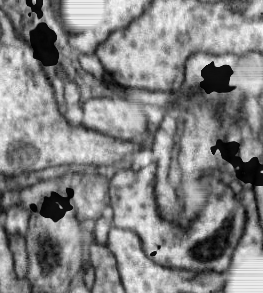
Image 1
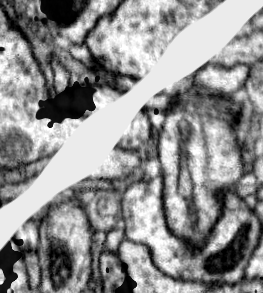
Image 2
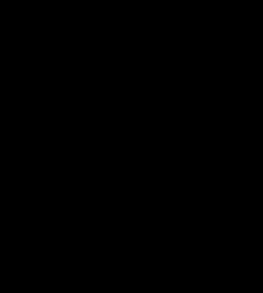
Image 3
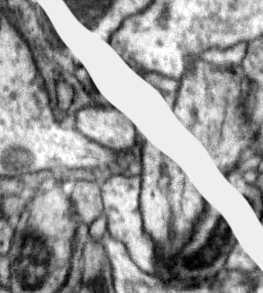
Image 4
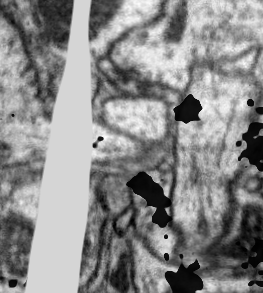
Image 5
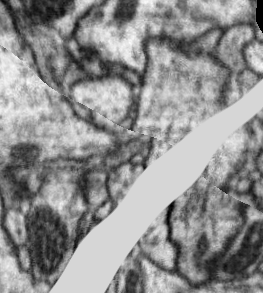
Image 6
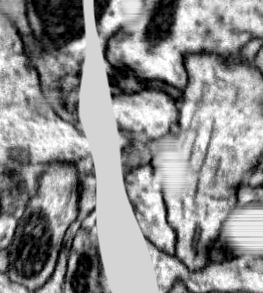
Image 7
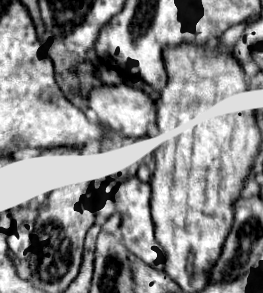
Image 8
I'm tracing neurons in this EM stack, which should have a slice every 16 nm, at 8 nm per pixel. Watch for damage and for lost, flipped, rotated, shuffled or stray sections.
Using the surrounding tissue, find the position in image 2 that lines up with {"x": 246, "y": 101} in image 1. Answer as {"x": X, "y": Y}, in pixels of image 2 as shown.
{"x": 259, "y": 116}

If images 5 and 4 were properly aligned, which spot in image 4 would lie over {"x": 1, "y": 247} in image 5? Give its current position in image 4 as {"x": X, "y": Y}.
{"x": 12, "y": 262}

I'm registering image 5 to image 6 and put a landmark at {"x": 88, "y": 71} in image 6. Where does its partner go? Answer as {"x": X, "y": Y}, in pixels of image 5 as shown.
{"x": 122, "y": 89}

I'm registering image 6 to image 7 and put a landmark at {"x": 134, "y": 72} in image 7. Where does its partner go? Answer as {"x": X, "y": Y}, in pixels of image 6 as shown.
{"x": 99, "y": 55}

